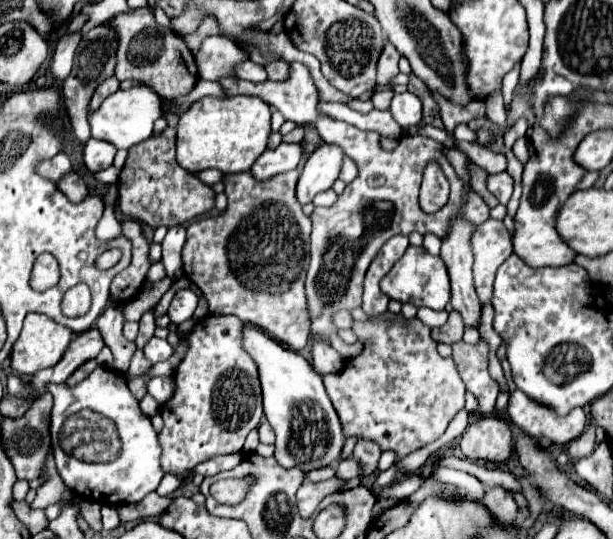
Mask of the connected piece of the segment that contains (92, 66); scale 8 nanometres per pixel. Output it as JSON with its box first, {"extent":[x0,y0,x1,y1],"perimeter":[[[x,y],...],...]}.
{"extent":[62,24,118,144],"perimeter":[[[100,24],[100,26],[92,28],[90,32],[84,34],[84,38],[82,38],[82,42],[78,46],[78,52],[74,56],[72,72],[70,72],[70,76],[62,84],[62,100],[64,100],[66,116],[70,120],[74,136],[82,144],[90,138],[90,126],[88,126],[90,96],[94,94],[94,90],[96,90],[96,86],[100,82],[104,82],[106,78],[110,78],[114,74],[114,68],[116,68],[116,50],[118,50],[118,38],[116,38],[116,32],[110,26]]]}

